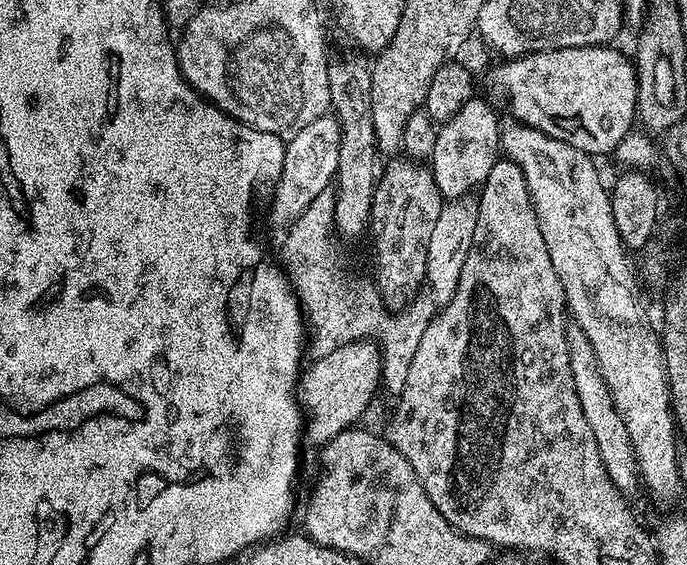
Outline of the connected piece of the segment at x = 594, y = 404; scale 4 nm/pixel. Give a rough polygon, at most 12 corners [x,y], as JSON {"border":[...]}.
{"border":[[568,325],[570,374],[602,466],[625,498],[642,484],[626,422],[590,338]]}

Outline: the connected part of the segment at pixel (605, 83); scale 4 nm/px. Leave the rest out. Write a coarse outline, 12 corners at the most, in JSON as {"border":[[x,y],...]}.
{"border":[[616,46],[508,58],[511,119],[593,158],[633,131]]}

